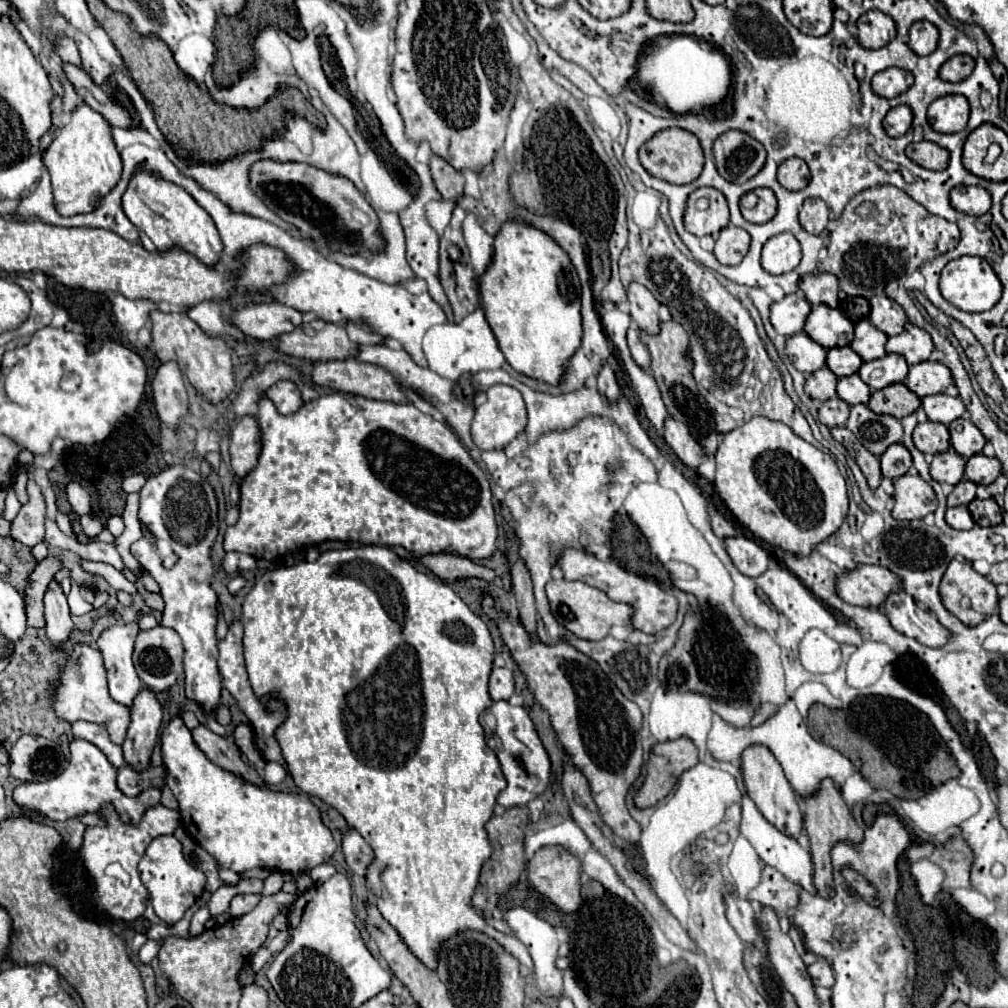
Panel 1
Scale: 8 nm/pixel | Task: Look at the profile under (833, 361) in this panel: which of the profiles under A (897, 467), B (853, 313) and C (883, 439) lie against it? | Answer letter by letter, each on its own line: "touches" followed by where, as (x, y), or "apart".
A: apart
B: apart
C: apart

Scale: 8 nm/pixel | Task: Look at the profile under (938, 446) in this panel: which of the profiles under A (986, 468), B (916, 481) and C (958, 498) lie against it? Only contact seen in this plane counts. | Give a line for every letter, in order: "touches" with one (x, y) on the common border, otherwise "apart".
A: apart
B: apart
C: apart

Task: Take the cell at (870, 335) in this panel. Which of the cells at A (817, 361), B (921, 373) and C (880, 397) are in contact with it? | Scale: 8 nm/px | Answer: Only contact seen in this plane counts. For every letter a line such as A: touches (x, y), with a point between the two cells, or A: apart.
A: apart
B: apart
C: apart

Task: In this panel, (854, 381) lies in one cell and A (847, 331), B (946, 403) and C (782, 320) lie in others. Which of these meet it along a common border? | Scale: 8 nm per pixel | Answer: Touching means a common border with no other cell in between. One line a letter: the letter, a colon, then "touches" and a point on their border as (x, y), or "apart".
A: apart
B: apart
C: apart

